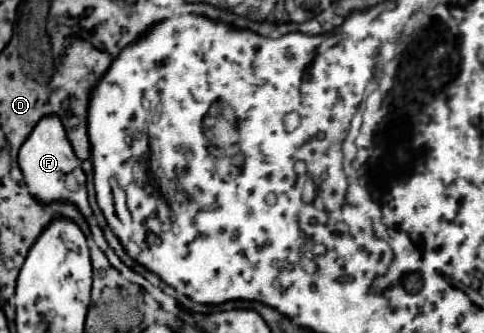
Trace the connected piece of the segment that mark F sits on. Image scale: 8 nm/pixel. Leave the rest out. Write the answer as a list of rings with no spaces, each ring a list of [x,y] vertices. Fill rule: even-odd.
[[[44,116],[38,126],[34,128],[34,132],[28,136],[28,140],[22,144],[20,148],[20,154],[18,154],[18,164],[20,164],[20,170],[24,174],[24,184],[26,188],[30,190],[30,194],[42,202],[42,204],[50,204],[50,202],[70,202],[74,204],[86,218],[88,226],[90,226],[90,232],[92,232],[92,238],[94,242],[98,244],[98,248],[110,256],[110,248],[106,248],[106,238],[102,236],[102,230],[100,226],[96,224],[96,218],[92,214],[92,208],[88,204],[88,192],[86,192],[86,174],[82,170],[82,162],[80,158],[74,154],[68,138],[66,138],[66,132],[62,128],[62,122],[58,120],[58,116]],[[68,176],[72,176],[76,182],[78,182],[78,190],[68,190]]]

